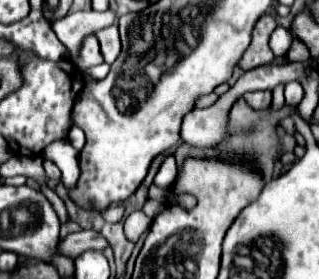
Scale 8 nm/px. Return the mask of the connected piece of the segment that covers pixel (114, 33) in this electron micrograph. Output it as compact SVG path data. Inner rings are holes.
M112 24L112 26L104 28L104 30L100 30L100 32L96 34L96 38L98 38L98 42L100 42L100 50L102 50L104 60L106 60L108 64L112 64L112 62L118 58L118 54L120 54L118 26Z

